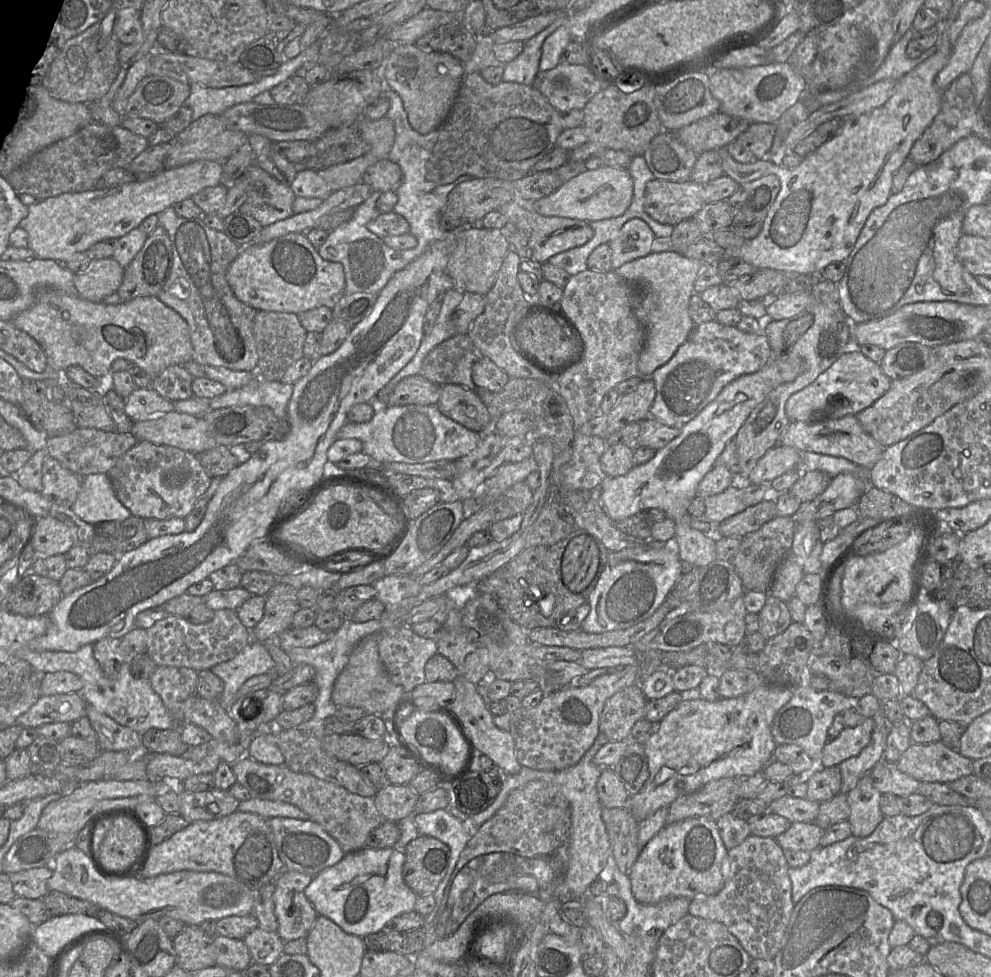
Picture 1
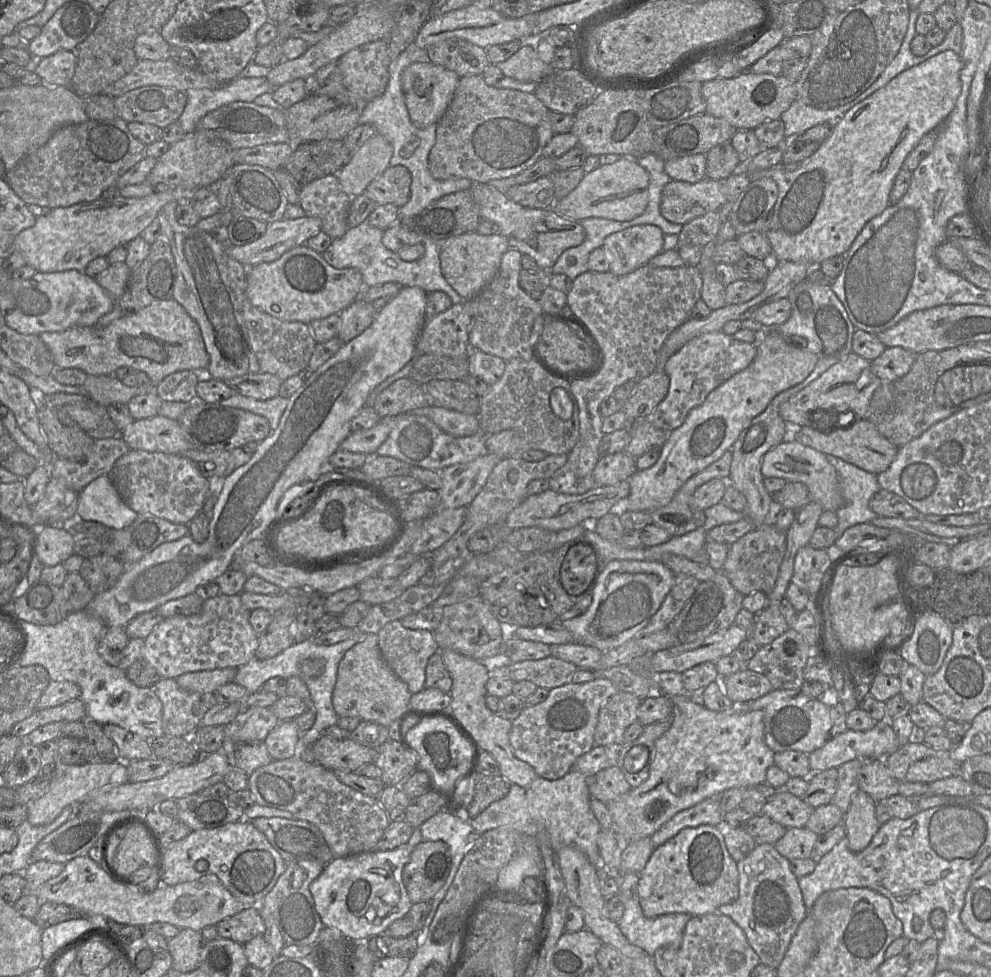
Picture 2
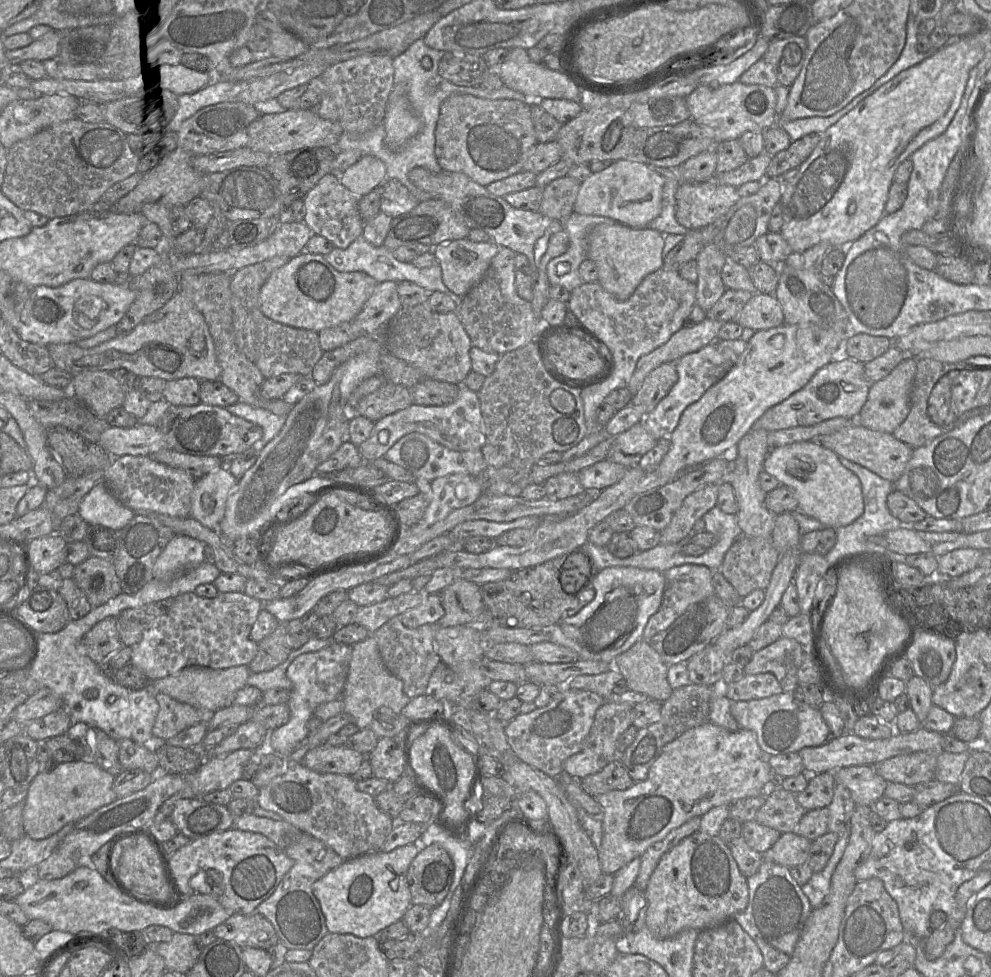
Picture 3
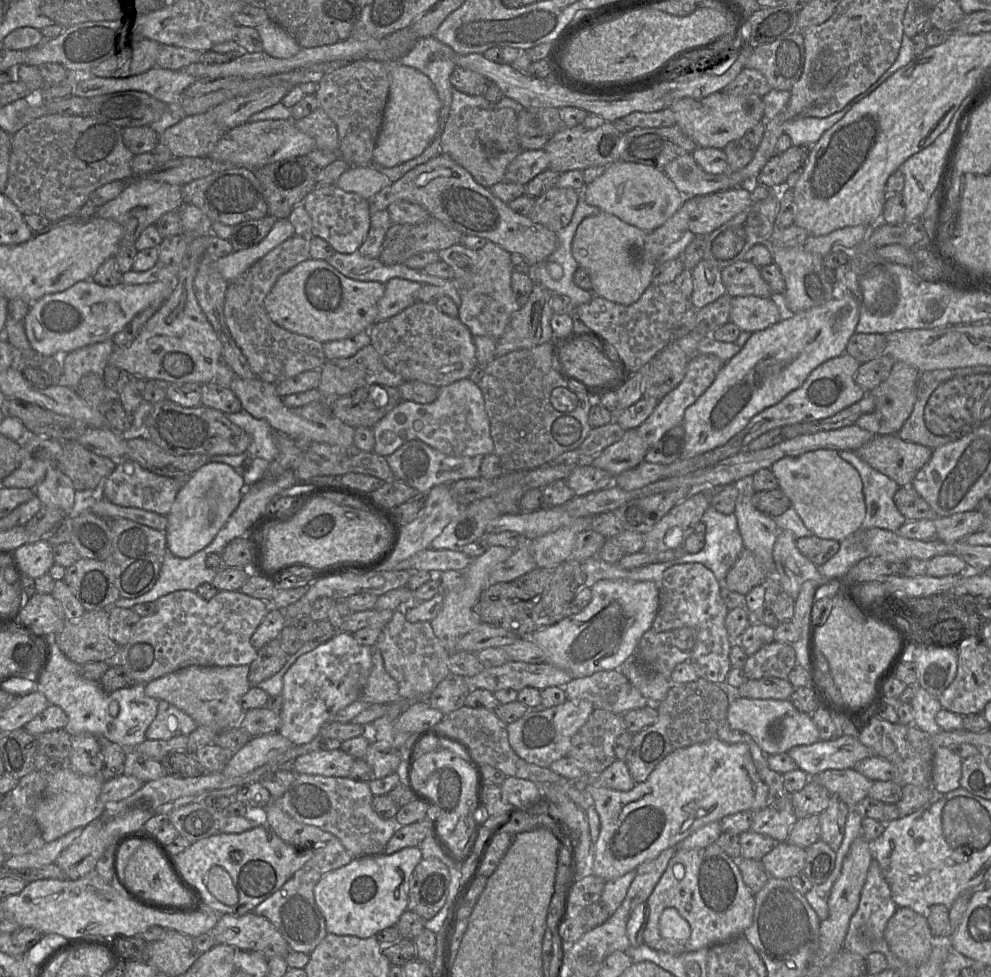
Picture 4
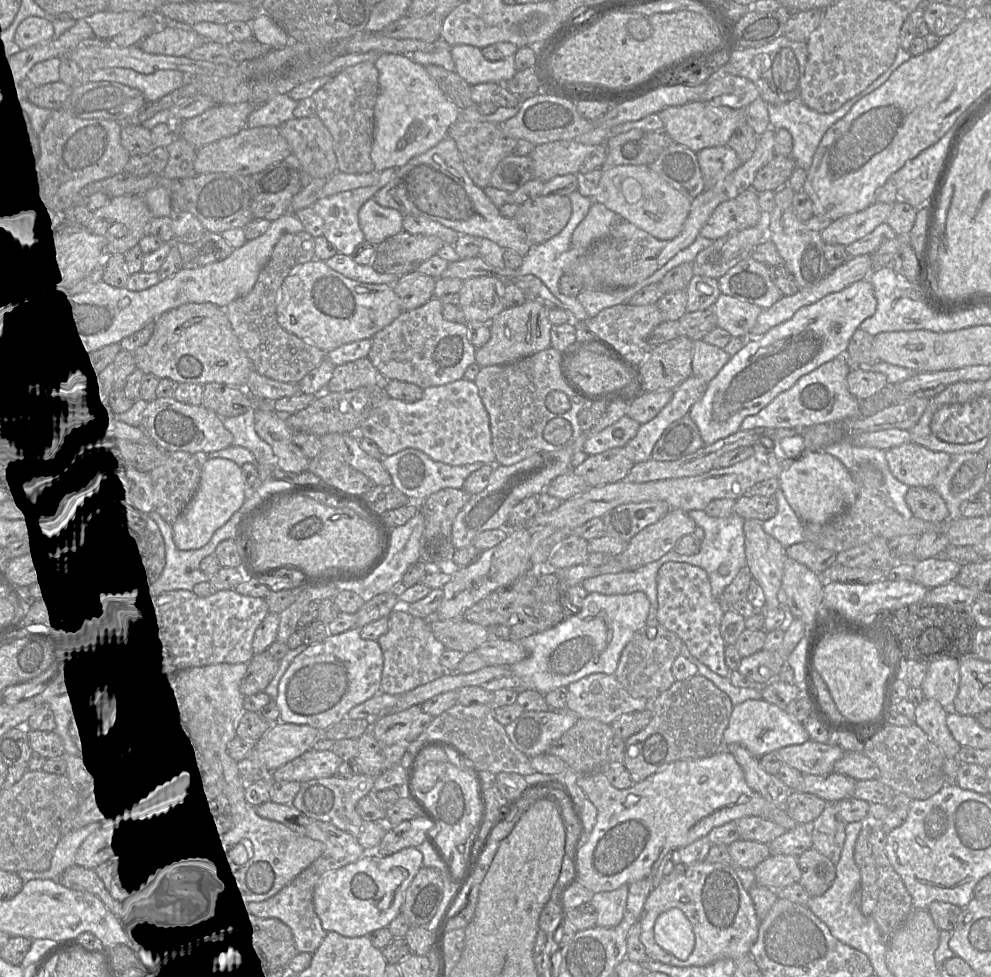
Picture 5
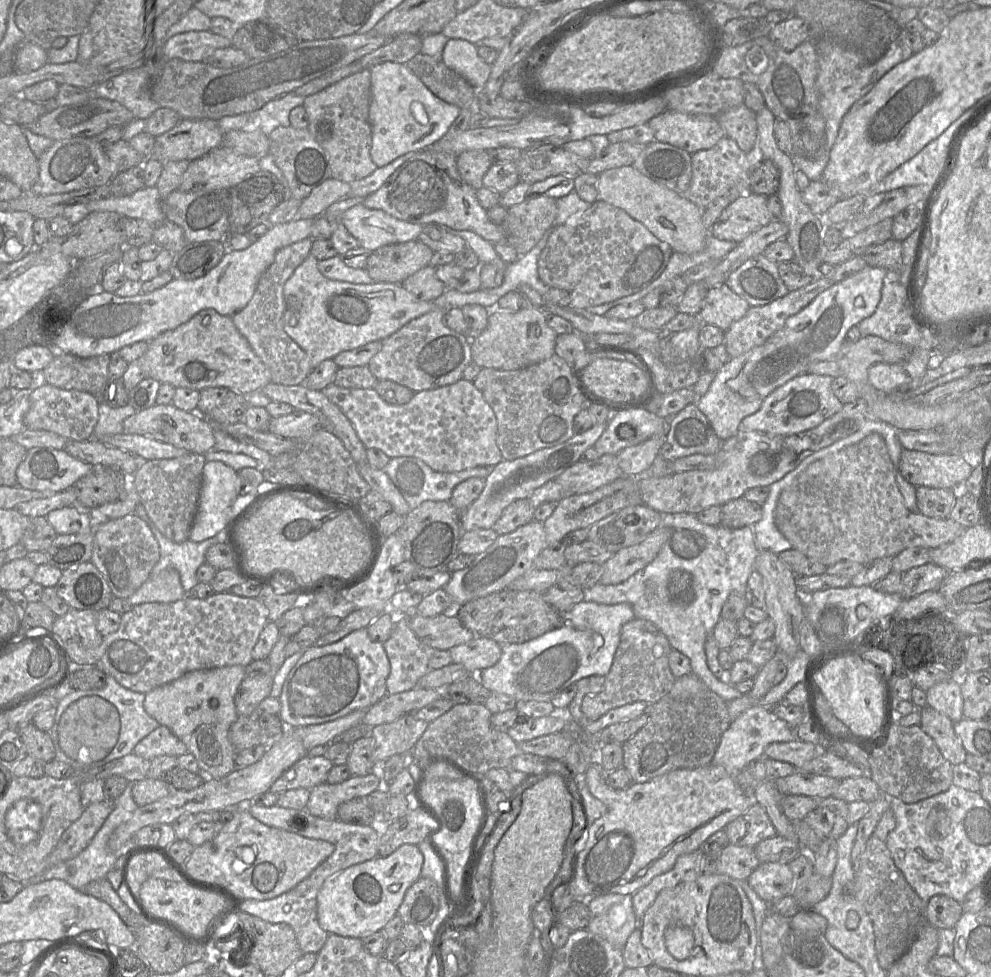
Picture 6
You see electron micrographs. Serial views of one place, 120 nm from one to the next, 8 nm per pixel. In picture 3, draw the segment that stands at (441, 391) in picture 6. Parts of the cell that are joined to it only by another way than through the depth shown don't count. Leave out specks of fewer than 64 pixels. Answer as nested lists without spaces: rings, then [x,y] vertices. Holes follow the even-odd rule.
[[[464,384],[459,386],[456,400],[444,406],[424,406],[411,404],[407,408],[383,417],[374,423],[374,428],[368,439],[362,442],[358,451],[364,461],[373,461],[384,457],[385,453],[403,436],[417,432],[424,434],[439,444],[455,451],[481,449],[486,443],[483,417],[480,409],[478,393],[470,390]]]

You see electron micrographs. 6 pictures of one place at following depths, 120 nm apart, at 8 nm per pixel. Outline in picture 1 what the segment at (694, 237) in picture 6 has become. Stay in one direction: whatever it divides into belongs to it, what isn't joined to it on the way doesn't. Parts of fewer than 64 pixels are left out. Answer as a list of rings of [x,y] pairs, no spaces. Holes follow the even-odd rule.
[[[602,166],[573,177],[550,195],[534,202],[522,202],[526,209],[542,216],[566,217],[586,222],[622,215],[633,197],[633,181],[627,169]]]

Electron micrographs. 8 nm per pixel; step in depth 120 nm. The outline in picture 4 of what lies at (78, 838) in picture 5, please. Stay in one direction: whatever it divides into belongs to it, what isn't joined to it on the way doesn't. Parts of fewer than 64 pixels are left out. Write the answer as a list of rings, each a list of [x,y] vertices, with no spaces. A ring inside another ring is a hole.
[[[78,827],[56,840],[45,843],[45,845],[42,848],[34,852],[23,854],[23,855],[7,857],[4,865],[11,869],[24,869],[24,868],[37,868],[44,865],[55,863],[58,855],[66,847],[68,847],[77,837],[81,835],[81,833],[83,832],[83,829],[84,827]]]

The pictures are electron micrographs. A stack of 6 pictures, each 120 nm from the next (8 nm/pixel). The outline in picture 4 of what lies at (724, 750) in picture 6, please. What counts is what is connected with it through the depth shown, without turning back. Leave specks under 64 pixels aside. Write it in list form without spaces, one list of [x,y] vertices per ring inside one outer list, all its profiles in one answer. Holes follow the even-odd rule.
[[[738,697],[728,705],[727,721],[734,730],[747,733],[765,755],[787,753],[798,745],[810,745],[820,740],[811,714],[803,713],[788,700]]]

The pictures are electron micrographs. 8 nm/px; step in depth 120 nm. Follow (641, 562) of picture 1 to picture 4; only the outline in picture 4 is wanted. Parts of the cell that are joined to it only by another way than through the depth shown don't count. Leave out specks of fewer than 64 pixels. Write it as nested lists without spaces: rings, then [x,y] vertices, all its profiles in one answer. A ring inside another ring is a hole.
[[[604,579],[596,582],[591,586],[592,597],[589,604],[579,613],[572,614],[559,621],[558,623],[542,628],[536,632],[533,632],[530,636],[519,636],[520,638],[526,638],[531,642],[539,646],[545,655],[545,663],[554,665],[567,673],[569,673],[573,679],[583,678],[590,676],[598,671],[616,670],[629,658],[631,658],[636,650],[636,647],[641,639],[642,635],[652,627],[653,620],[657,614],[659,604],[659,589],[654,582],[651,581],[632,581],[623,579]]]

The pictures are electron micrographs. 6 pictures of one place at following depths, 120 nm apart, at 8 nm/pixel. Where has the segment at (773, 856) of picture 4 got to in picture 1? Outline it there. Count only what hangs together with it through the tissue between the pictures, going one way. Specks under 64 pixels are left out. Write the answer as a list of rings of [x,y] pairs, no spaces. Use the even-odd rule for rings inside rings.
[[[795,822],[775,839],[783,850],[811,852],[820,847],[825,830],[816,823]]]

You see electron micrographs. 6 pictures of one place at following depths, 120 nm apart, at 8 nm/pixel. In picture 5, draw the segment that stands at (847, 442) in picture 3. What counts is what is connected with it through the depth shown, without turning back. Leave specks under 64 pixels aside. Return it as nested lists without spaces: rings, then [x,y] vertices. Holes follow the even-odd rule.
[[[911,442],[887,449],[885,454],[892,475],[908,487],[932,488],[935,478],[945,471],[951,461],[948,453],[931,451]]]

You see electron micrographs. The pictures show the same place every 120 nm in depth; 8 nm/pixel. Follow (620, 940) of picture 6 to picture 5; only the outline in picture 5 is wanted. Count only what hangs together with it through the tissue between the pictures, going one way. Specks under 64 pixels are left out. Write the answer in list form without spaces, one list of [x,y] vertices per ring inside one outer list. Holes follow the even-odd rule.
[[[624,884],[613,891],[594,893],[590,903],[597,911],[596,926],[615,927],[622,921],[628,893],[628,884]]]

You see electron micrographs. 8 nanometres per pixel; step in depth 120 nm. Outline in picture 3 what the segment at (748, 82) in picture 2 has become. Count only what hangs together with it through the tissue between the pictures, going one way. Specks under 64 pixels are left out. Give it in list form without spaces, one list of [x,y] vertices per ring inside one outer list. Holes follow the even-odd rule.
[[[740,81],[720,86],[699,85],[686,97],[686,102],[690,119],[714,140],[714,144],[739,139],[745,132],[763,132],[777,123],[776,92],[765,85],[747,85]]]

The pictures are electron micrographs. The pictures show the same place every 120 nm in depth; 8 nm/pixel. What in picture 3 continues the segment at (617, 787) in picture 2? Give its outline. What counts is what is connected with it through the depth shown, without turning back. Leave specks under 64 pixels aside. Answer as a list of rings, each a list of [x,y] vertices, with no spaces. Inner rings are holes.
[[[620,759],[608,763],[602,770],[580,780],[580,787],[591,796],[615,790],[626,790],[633,784]]]

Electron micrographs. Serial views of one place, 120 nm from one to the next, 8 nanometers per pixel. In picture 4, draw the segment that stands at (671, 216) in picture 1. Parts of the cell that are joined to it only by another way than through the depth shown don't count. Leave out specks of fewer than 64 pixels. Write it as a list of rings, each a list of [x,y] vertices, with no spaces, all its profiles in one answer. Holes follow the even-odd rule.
[[[738,186],[697,197],[696,216],[688,225],[693,235],[709,235],[753,203],[750,186]]]

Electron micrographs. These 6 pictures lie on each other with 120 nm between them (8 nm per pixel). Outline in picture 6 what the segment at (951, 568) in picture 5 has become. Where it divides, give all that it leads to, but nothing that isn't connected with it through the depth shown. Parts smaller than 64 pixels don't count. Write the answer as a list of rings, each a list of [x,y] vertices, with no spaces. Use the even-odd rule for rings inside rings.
[[[932,562],[902,573],[901,596],[910,599],[923,592],[937,590],[949,571]]]

